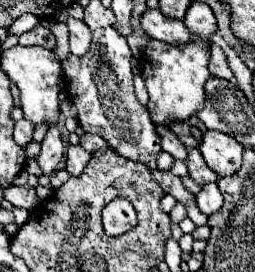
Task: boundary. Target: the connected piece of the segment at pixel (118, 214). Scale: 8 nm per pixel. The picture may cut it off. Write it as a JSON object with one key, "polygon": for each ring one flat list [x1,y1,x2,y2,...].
{"polygon":[[117,198,103,208,103,228,109,236,121,236,137,226,137,212,125,198]]}

